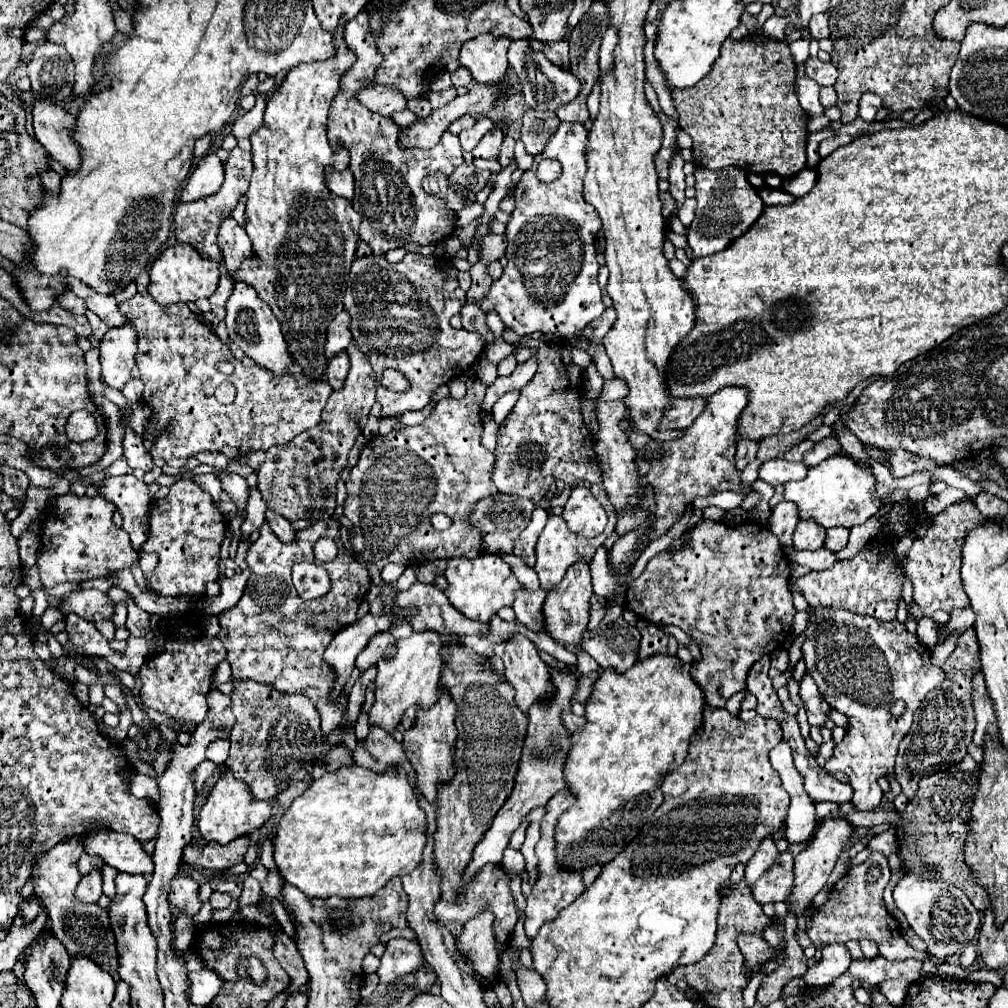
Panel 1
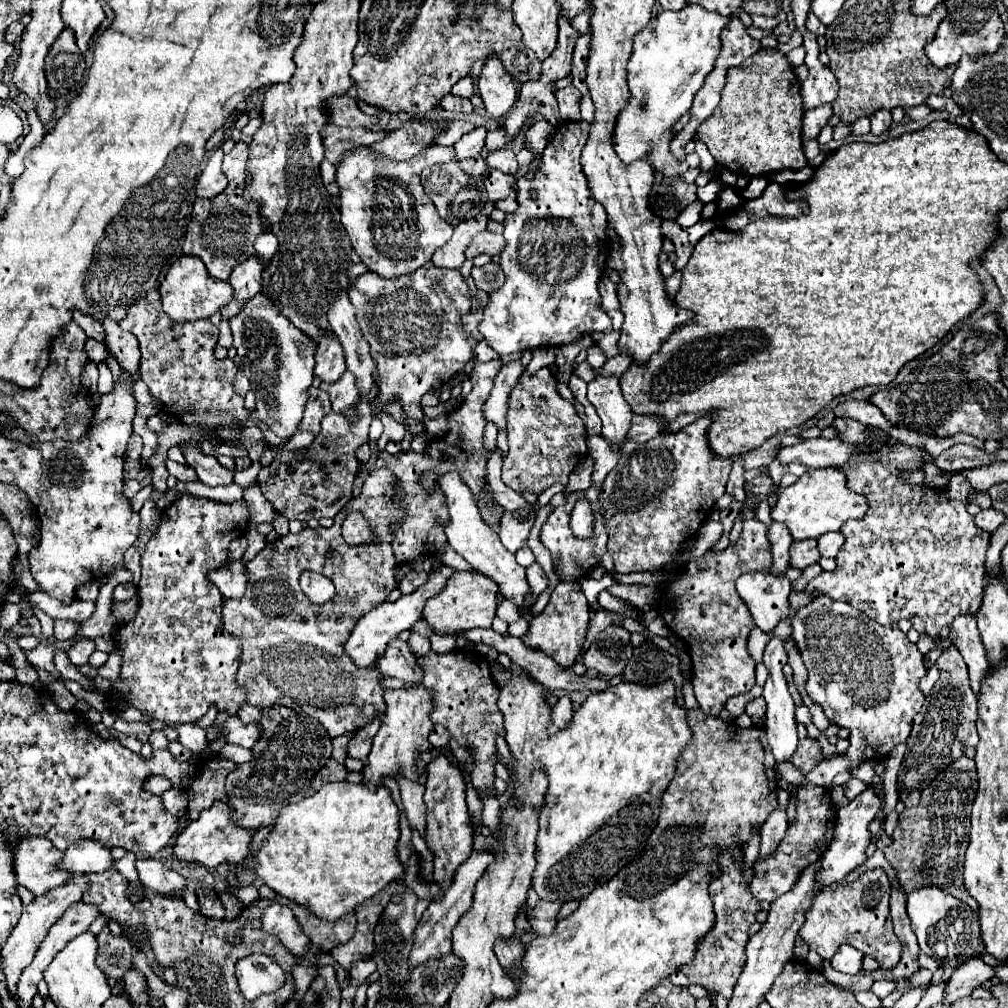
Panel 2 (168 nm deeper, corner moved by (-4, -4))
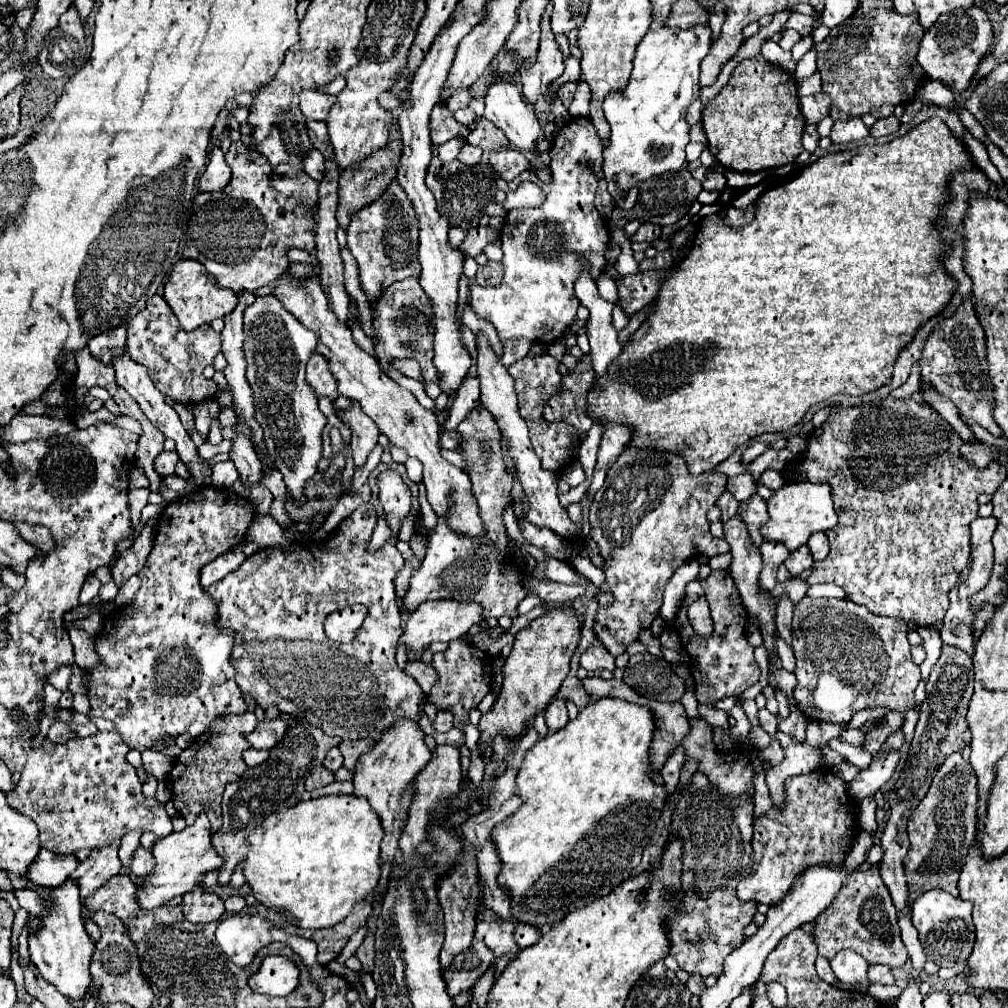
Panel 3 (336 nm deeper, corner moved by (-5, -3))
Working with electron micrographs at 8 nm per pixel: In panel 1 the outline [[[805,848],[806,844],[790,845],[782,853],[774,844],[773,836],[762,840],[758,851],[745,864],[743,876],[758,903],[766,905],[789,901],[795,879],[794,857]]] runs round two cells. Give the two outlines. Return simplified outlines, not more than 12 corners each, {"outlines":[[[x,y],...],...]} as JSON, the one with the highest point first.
{"outlines":[[[773,836],[762,840],[745,864],[743,881],[754,885],[780,851]],[[790,845],[751,886],[754,899],[788,902],[794,857],[806,848]]]}

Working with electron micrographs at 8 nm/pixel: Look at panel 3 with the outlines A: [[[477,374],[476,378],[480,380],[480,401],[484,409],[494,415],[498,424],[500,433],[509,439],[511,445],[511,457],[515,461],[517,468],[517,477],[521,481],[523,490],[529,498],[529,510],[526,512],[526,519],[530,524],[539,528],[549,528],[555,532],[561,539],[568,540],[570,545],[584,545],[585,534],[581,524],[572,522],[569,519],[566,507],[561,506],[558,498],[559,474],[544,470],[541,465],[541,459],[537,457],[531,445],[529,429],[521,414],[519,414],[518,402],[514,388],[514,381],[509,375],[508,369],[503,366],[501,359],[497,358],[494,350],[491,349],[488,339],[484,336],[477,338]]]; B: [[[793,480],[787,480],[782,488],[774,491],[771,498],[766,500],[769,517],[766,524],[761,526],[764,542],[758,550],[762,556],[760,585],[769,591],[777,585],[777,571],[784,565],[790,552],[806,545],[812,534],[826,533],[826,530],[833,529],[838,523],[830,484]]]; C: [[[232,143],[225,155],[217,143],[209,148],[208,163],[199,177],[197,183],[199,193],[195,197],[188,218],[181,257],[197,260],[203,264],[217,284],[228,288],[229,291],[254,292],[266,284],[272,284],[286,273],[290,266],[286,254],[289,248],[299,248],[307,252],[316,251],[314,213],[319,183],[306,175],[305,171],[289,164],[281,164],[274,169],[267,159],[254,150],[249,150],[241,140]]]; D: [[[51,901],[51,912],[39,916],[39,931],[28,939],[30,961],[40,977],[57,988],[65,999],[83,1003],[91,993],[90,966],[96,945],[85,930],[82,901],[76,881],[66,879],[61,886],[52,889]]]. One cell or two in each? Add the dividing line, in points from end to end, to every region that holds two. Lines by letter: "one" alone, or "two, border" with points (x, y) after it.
A: one
B: two, border (764, 540), (780, 542), (790, 551)
C: two, border (224, 155), (224, 160), (231, 172), (228, 182), (220, 189), (199, 192)
D: one

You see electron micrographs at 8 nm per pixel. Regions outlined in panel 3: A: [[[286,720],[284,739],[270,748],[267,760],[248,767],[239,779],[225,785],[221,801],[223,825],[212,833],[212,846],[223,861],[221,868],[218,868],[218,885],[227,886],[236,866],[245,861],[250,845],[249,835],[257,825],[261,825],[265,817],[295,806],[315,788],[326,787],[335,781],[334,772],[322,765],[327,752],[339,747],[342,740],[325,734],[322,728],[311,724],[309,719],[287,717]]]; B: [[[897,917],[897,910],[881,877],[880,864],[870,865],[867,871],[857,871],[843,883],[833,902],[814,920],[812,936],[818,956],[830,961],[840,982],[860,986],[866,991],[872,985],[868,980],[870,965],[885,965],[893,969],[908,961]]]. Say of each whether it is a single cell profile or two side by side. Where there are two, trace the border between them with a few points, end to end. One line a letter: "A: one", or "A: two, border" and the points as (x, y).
A: two, border (321, 765), (317, 765), (305, 777), (304, 788), (307, 793)
B: two, border (829, 960), (841, 949), (849, 947), (869, 965)

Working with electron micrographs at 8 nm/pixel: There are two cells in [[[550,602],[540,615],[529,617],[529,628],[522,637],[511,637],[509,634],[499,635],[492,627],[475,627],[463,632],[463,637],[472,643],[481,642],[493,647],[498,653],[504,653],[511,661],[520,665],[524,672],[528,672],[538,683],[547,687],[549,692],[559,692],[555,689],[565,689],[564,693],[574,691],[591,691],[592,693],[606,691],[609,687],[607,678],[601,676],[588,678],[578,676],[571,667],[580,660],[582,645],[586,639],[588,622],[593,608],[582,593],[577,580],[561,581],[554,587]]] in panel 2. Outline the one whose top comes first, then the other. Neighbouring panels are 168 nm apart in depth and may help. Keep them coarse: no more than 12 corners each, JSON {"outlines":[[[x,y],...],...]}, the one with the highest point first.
{"outlines":[[[561,581],[519,637],[559,668],[580,660],[593,608]],[[492,627],[463,632],[504,653],[549,692],[606,691],[607,678],[578,676],[520,638]]]}

